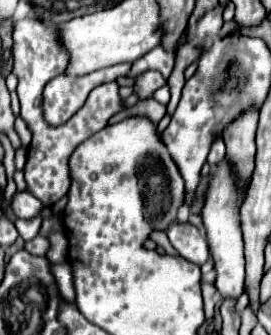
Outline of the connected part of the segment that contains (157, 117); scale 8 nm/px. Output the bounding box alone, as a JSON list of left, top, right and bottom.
[109,99,166,125]

